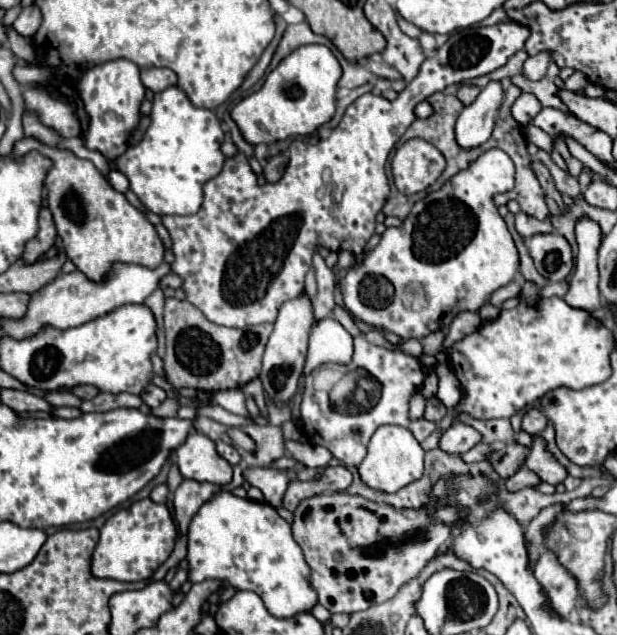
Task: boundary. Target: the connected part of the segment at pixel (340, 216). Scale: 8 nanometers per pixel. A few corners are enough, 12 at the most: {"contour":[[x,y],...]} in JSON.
{"contour":[[530,27],[450,35],[366,93],[278,183],[244,153],[162,217],[186,299],[276,321],[318,247],[360,263],[414,107],[502,67]]}

